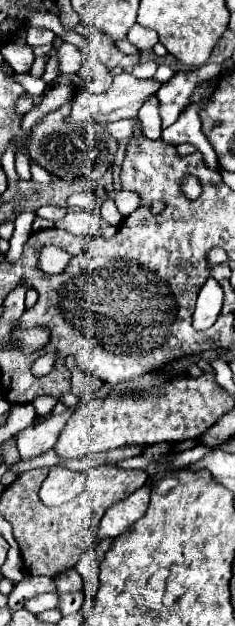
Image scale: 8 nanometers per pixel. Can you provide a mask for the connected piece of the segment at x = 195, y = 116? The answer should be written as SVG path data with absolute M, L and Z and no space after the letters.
M217 77L213 79L213 85L209 87L207 91L207 97L205 101L201 101L199 105L191 105L185 113L181 113L181 117L177 119L175 125L171 125L169 129L163 129L163 139L173 143L173 145L181 145L181 143L191 143L195 145L201 153L203 153L203 159L205 159L205 165L211 169L211 171L219 171L219 163L217 163L217 155L215 155L215 149L211 147L211 143L205 139L203 131L201 131L201 119L199 119L199 109L203 109L211 97L211 93L215 91L217 87Z

